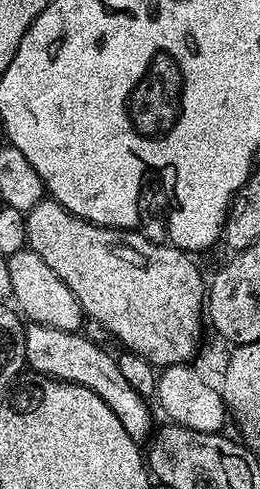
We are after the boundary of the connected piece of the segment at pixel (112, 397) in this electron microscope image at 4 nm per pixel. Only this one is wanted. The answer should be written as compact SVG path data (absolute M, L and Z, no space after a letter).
M29 324L24 331L24 359L27 368L36 375L53 377L55 381L69 381L82 387L90 387L114 415L118 415L118 420L122 422L122 427L138 443L143 442L143 437L147 438L153 432L152 413L148 410L149 402L118 371L118 363L113 354L108 354L100 345L95 345L88 337L83 337L83 332L58 331L54 327L45 325Z

